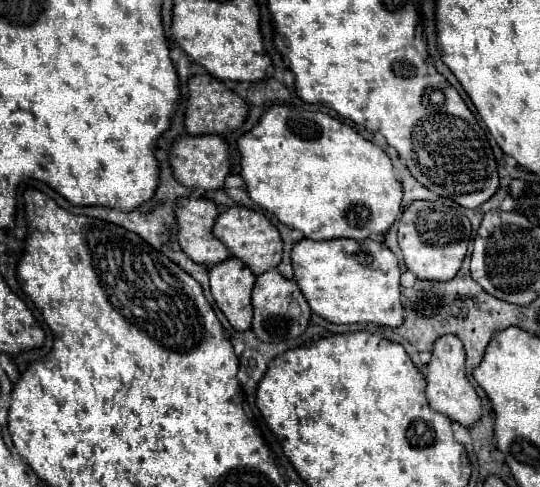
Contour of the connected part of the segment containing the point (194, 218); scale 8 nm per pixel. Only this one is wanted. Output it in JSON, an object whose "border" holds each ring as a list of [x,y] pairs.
{"border":[[[182,197],[176,203],[178,243],[190,259],[206,267],[218,265],[230,257],[228,247],[212,233],[216,217],[218,207],[208,199]]]}

